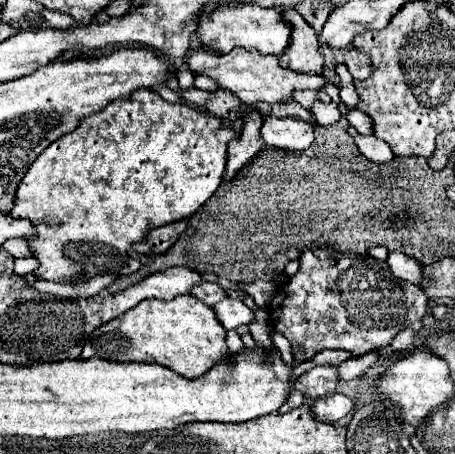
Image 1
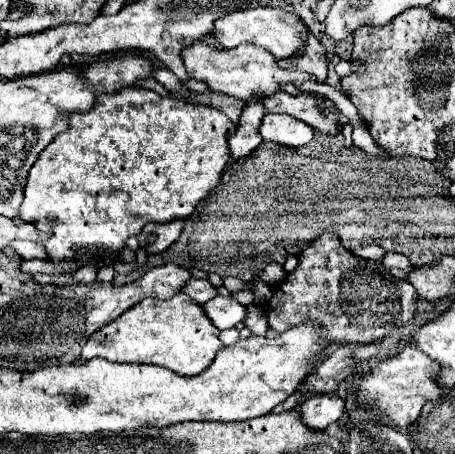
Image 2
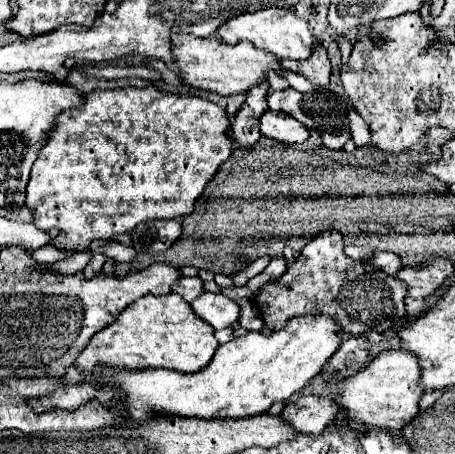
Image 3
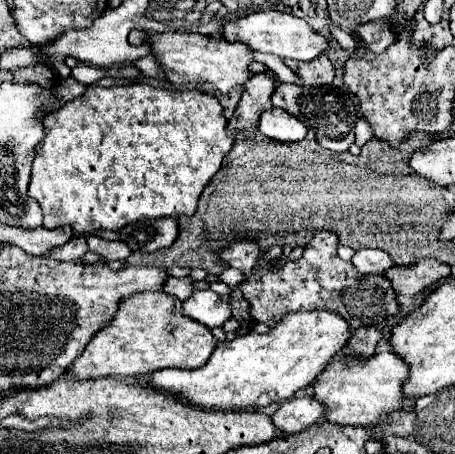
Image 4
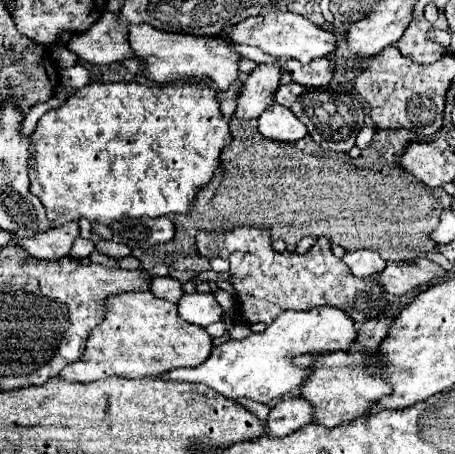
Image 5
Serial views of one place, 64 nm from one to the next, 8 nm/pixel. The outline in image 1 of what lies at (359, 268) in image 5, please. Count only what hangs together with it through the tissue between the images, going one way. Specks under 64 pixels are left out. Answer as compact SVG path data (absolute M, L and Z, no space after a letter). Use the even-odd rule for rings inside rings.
M390 252L386 262L396 278L412 282L412 284L418 284L422 280L422 266L414 258L410 258L402 252Z

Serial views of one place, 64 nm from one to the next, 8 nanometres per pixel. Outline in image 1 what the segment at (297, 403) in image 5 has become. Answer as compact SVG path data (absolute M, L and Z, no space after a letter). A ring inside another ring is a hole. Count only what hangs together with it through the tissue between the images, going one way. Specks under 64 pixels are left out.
M330 394L330 396L314 400L312 402L312 412L314 412L316 420L328 422L328 424L336 424L346 414L352 412L352 406L354 406L354 402L348 396L344 396L344 394Z

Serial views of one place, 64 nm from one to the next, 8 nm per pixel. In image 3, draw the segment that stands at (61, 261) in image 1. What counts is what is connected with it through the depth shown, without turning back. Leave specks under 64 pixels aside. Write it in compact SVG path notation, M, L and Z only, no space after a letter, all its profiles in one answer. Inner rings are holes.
M154 86L94 90L84 94L84 104L80 104L80 108L56 116L56 128L32 166L26 202L40 230L60 232L54 240L58 248L90 252L88 246L94 238L110 240L114 234L124 234L146 220L192 214L194 202L230 154L230 120L224 108L212 100L170 94Z

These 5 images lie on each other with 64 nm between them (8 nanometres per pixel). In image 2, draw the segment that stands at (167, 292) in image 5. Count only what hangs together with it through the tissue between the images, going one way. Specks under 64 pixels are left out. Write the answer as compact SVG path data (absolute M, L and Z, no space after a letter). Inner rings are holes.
M190 278L184 286L182 286L182 292L186 296L190 296L194 302L202 304L202 300L208 300L212 296L216 296L216 290L214 286L208 282L208 280L198 280L198 278Z

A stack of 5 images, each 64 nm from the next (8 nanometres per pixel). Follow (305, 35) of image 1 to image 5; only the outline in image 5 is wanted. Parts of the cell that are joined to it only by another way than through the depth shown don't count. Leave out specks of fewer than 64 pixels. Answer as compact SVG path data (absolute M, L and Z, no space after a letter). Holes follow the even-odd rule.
M316 58L310 64L301 64L297 60L288 59L285 64L285 70L292 76L292 80L296 84L310 86L310 88L326 86L334 76L328 58Z

